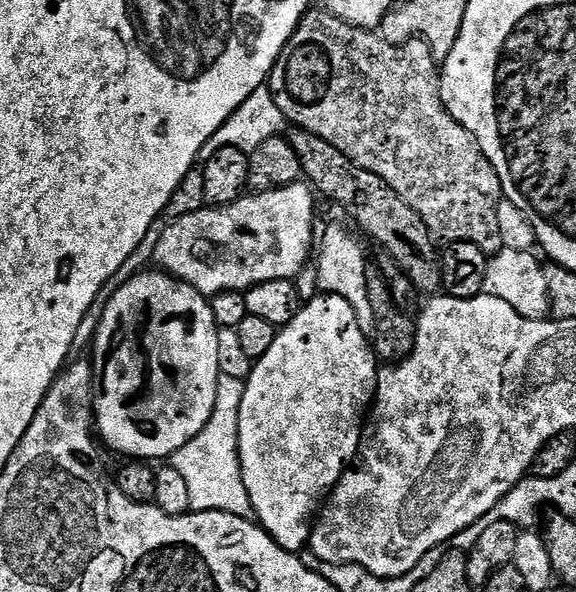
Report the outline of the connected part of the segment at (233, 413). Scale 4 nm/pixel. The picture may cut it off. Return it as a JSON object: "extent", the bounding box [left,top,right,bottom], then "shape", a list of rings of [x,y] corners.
{"extent":[171,376,254,519],"shape":[[[222,376],[215,391],[215,407],[207,427],[191,439],[171,458],[171,468],[179,471],[187,483],[187,495],[190,496],[189,508],[195,513],[219,511],[246,519],[254,516],[251,499],[243,487],[241,460],[237,455],[239,441],[239,407],[243,403],[244,380]]]}

